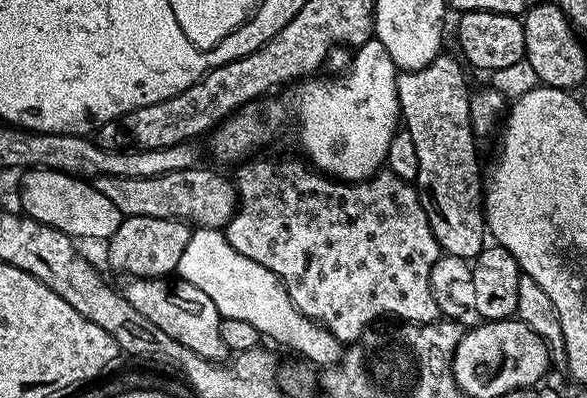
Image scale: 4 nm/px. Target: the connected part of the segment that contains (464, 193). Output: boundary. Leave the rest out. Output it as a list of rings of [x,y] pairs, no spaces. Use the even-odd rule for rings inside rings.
[[[442,53],[437,59],[431,61],[429,65],[424,66],[423,69],[400,72],[397,76],[397,100],[401,106],[400,118],[403,120],[404,130],[405,127],[409,130],[409,139],[413,142],[414,153],[417,154],[417,179],[415,178],[417,196],[421,198],[421,204],[427,213],[427,221],[435,233],[435,241],[441,246],[442,252],[444,252],[446,256],[454,255],[454,257],[457,258],[454,260],[457,261],[472,261],[476,259],[477,254],[485,250],[487,246],[487,216],[483,206],[483,171],[481,175],[481,167],[477,164],[477,146],[479,146],[479,143],[473,133],[471,113],[469,112],[471,86],[469,87],[468,81],[465,80],[466,68],[462,66],[460,62],[458,63],[459,64],[457,64],[448,53]]]

